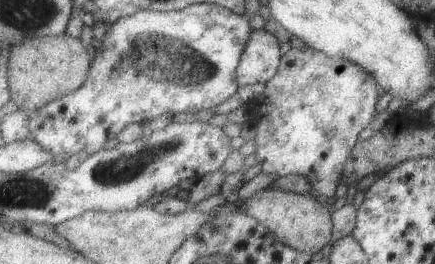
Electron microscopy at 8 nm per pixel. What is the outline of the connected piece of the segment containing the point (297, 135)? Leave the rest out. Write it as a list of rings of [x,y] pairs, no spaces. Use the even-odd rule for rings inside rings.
[[[310,46],[289,49],[280,57],[274,78],[267,82],[264,92],[257,98],[256,112],[260,114],[260,120],[256,124],[259,142],[255,154],[261,172],[274,174],[277,178],[300,174],[310,182],[310,195],[330,202],[340,183],[345,160],[358,141],[358,134],[374,118],[374,106],[380,92],[374,78],[362,66],[343,58],[326,56]]]

